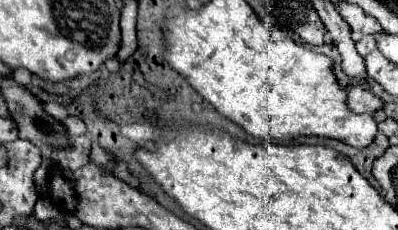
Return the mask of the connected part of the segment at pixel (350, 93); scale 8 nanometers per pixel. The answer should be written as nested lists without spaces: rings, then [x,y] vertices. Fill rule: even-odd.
[[[349,86],[347,88],[347,104],[349,110],[355,114],[373,114],[381,108],[381,100],[369,92],[365,86]]]

